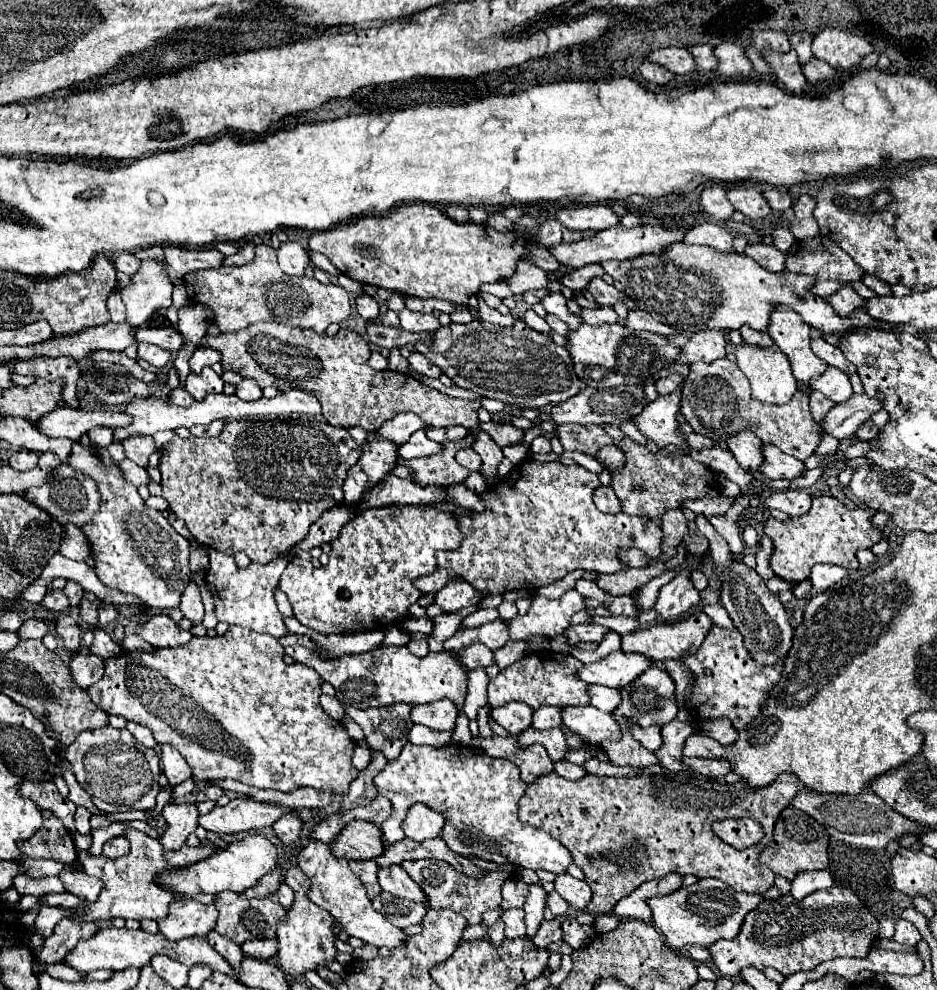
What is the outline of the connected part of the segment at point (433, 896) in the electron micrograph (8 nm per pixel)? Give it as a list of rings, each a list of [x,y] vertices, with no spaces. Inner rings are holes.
[[[433,858],[409,860],[409,862],[403,862],[401,866],[425,890],[427,900],[429,900],[429,908],[437,908],[437,910],[449,908],[457,914],[463,914],[469,924],[479,924],[481,916],[487,910],[499,908],[499,904],[501,904],[501,882],[505,882],[505,878],[515,876],[515,870],[517,870],[517,866],[513,866],[513,862],[505,862],[499,870],[487,870],[485,878],[469,878],[467,874],[453,870],[453,866],[449,866],[447,862],[433,860]]]

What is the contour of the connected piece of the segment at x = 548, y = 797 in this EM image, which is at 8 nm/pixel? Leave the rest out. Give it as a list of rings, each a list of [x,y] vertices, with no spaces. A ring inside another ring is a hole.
[[[551,772],[551,774],[547,774],[547,776],[537,778],[533,784],[527,786],[523,798],[519,800],[519,820],[521,820],[523,824],[529,824],[529,826],[535,826],[535,828],[545,830],[545,832],[551,834],[555,840],[559,840],[563,846],[567,846],[567,850],[569,850],[571,856],[573,856],[573,862],[585,872],[585,880],[587,880],[587,884],[589,884],[591,890],[593,890],[593,898],[591,898],[587,910],[589,910],[593,916],[599,916],[599,914],[609,914],[609,912],[613,910],[613,906],[615,906],[621,898],[629,896],[639,884],[647,882],[647,880],[653,880],[653,878],[663,878],[663,876],[667,876],[667,874],[671,874],[671,872],[675,872],[675,874],[679,874],[679,876],[693,874],[693,876],[697,876],[697,878],[719,878],[719,880],[723,880],[725,884],[729,884],[731,888],[735,888],[735,890],[739,890],[739,892],[749,892],[749,894],[763,894],[763,892],[767,892],[767,890],[773,886],[775,874],[773,874],[767,866],[761,866],[759,854],[761,854],[761,850],[773,840],[773,826],[775,826],[781,810],[791,804],[791,800],[793,800],[793,796],[797,794],[797,790],[799,790],[799,780],[797,780],[793,774],[781,774],[773,784],[763,786],[763,788],[757,788],[757,790],[747,788],[747,790],[743,790],[743,792],[731,792],[725,784],[707,782],[707,780],[697,780],[697,778],[689,778],[689,776],[681,776],[681,774],[679,774],[679,776],[637,776],[637,778],[585,776],[585,778],[581,778],[581,780],[565,780],[565,778],[561,778],[557,772]],[[709,806],[715,806],[717,810],[721,810],[721,812],[719,812],[721,818],[753,818],[755,822],[759,822],[759,824],[763,826],[765,836],[763,836],[755,846],[751,846],[751,848],[747,848],[747,850],[735,850],[733,846],[721,842],[721,840],[713,834],[711,826],[713,826],[713,822],[715,822],[715,816],[713,816],[713,810],[711,810]]]

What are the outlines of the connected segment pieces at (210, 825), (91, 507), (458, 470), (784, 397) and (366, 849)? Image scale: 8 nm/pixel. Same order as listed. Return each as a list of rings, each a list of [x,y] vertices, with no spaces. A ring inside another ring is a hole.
[[[237,796],[227,806],[215,806],[209,814],[199,816],[199,826],[215,834],[233,834],[245,830],[261,830],[277,822],[291,808],[273,802],[259,802],[255,798]]]
[[[69,464],[57,466],[57,470],[51,474],[45,486],[27,490],[23,496],[25,500],[31,500],[33,504],[41,506],[41,510],[51,514],[51,518],[57,518],[57,522],[63,522],[63,526],[75,524],[77,528],[83,528],[85,524],[89,524],[101,504],[97,482],[93,482],[93,478],[85,478],[85,474],[77,474],[77,470],[73,470]]]
[[[465,438],[463,442],[447,442],[443,446],[445,446],[445,452],[427,456],[427,458],[405,460],[397,456],[397,464],[407,466],[411,470],[411,480],[417,482],[419,486],[445,486],[447,488],[453,484],[461,484],[465,476],[469,474],[469,470],[463,468],[455,460],[455,452],[471,446],[471,438]]]
[[[743,342],[735,348],[737,366],[753,388],[753,398],[769,404],[785,404],[797,390],[789,360],[777,346],[749,346]]]
[[[353,820],[339,832],[331,844],[331,850],[337,858],[373,860],[385,852],[383,832],[373,822]]]

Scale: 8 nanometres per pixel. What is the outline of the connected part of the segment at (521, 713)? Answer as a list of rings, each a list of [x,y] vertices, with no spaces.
[[[511,702],[501,708],[493,708],[491,716],[497,724],[501,724],[509,734],[515,736],[527,728],[533,720],[533,708],[523,702]]]

